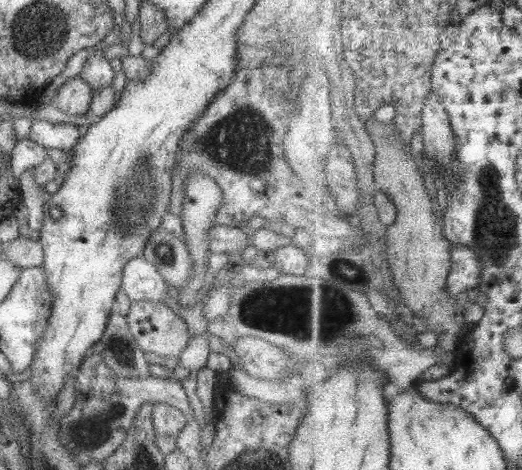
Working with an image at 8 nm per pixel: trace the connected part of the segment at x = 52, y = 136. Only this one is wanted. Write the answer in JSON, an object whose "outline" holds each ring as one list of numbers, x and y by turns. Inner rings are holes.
{"outline":[[35,120,31,123,27,140,29,144,42,145,44,148,72,149,77,143,81,132,77,125,69,123,55,123,54,125,47,120]]}

